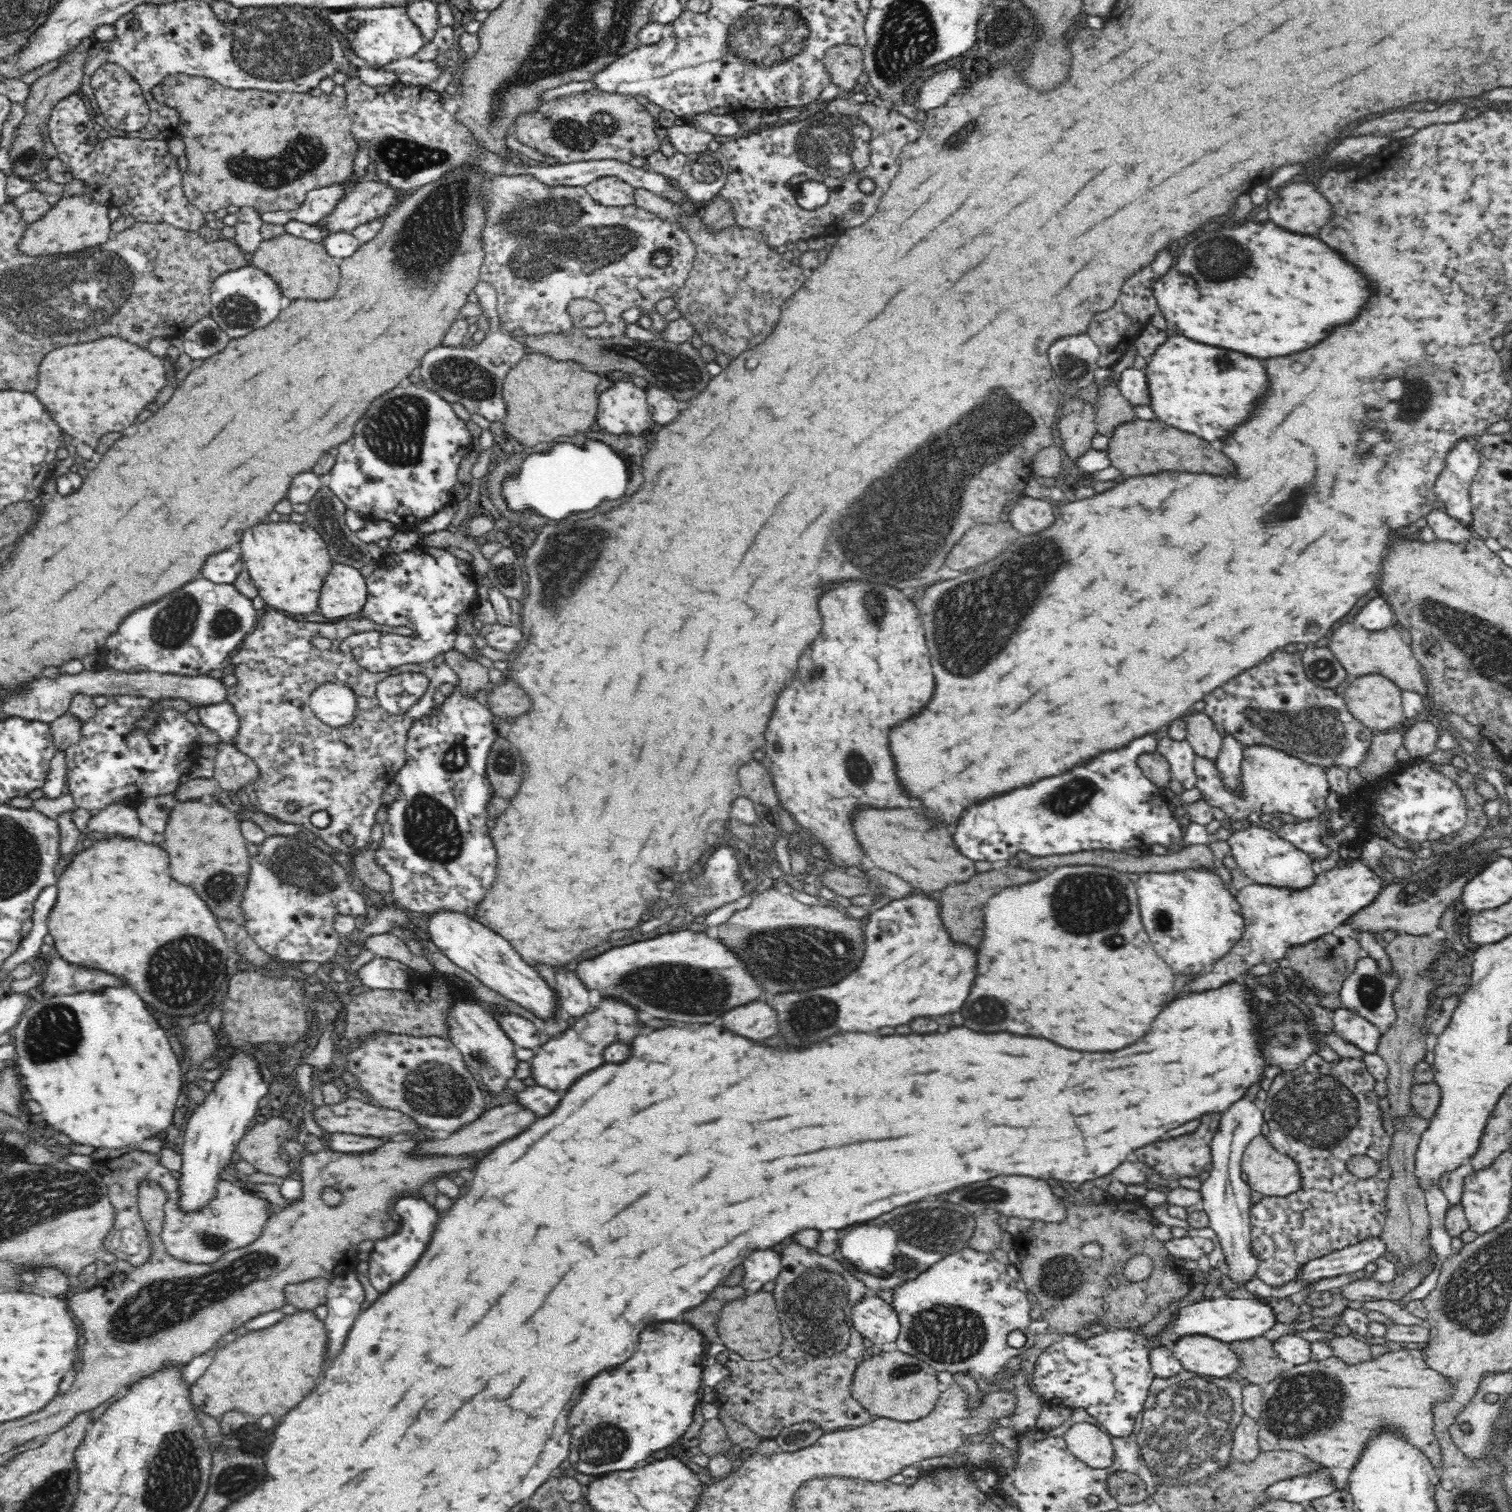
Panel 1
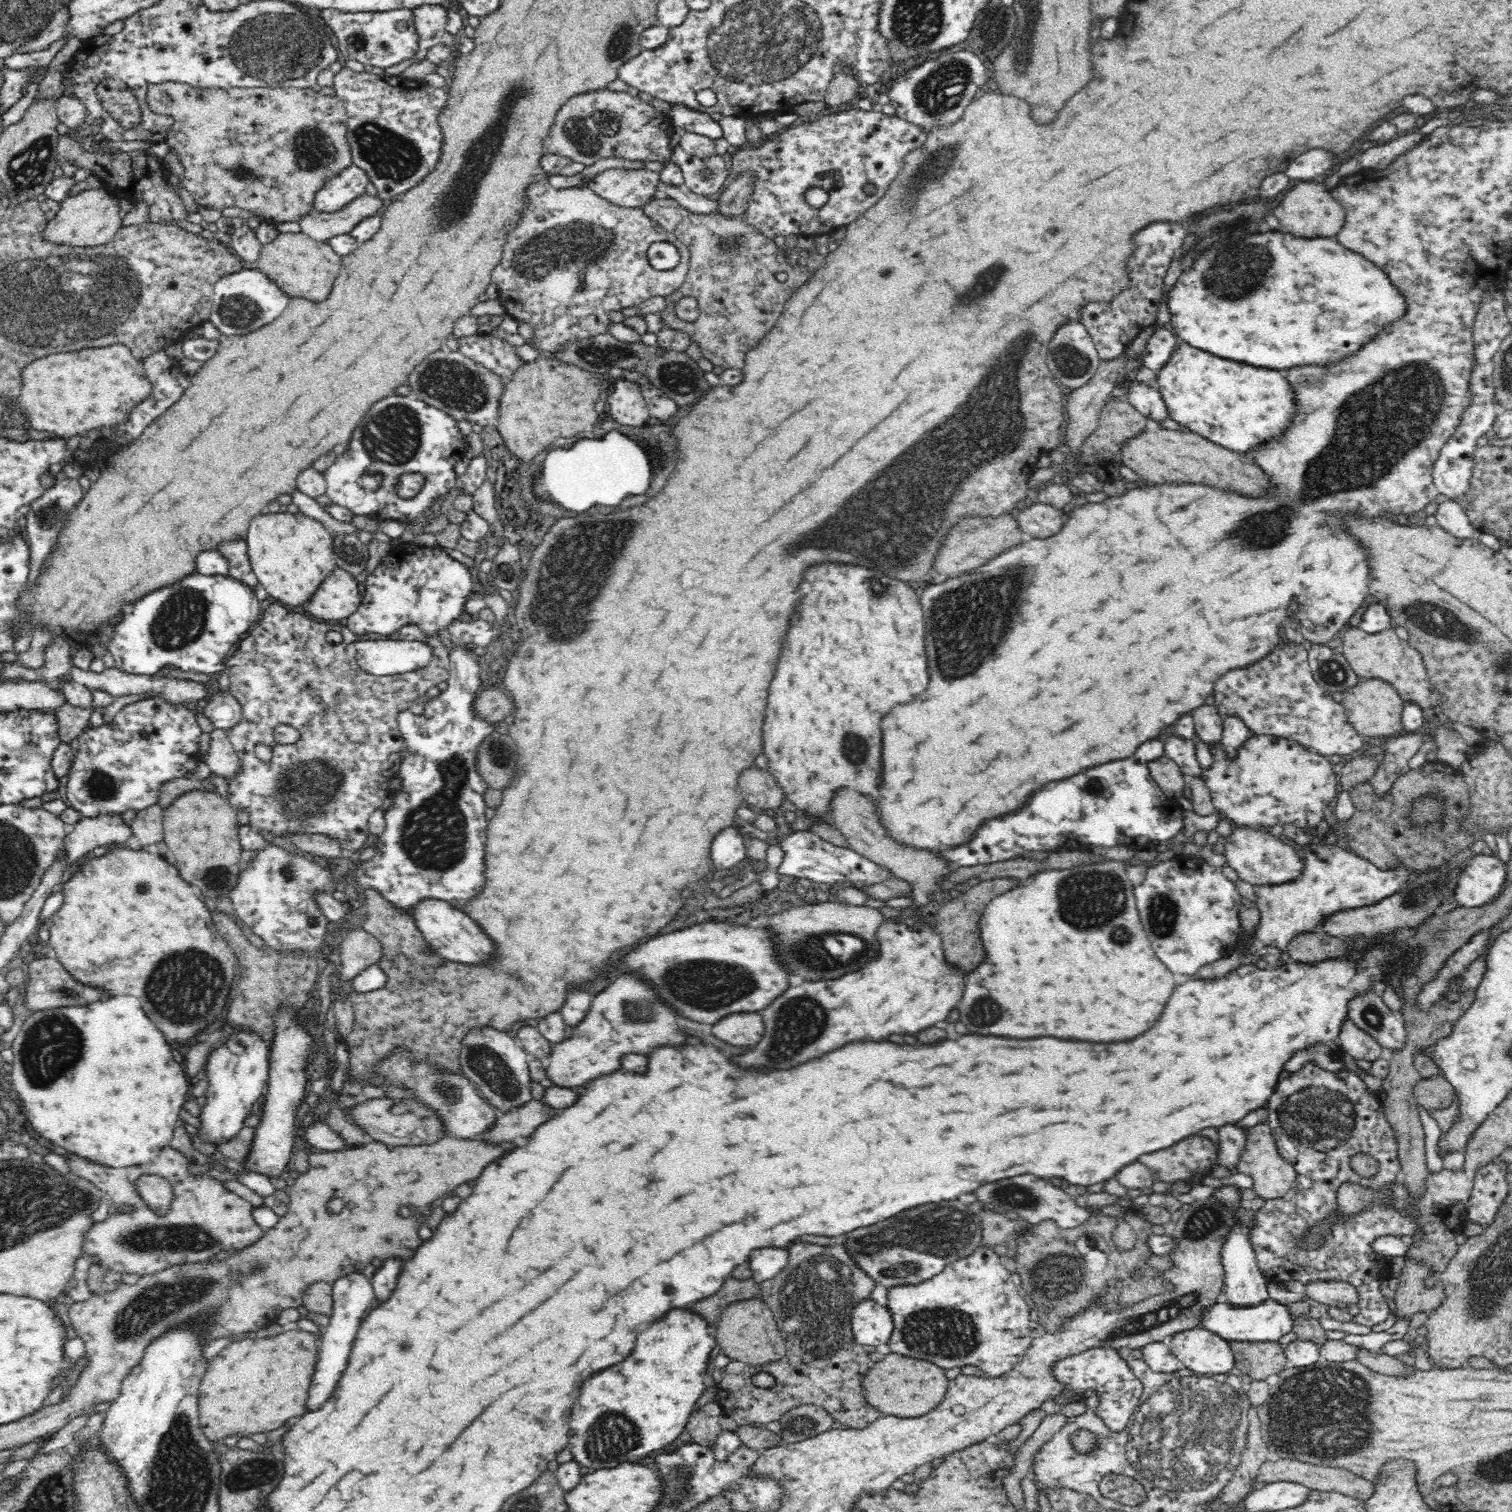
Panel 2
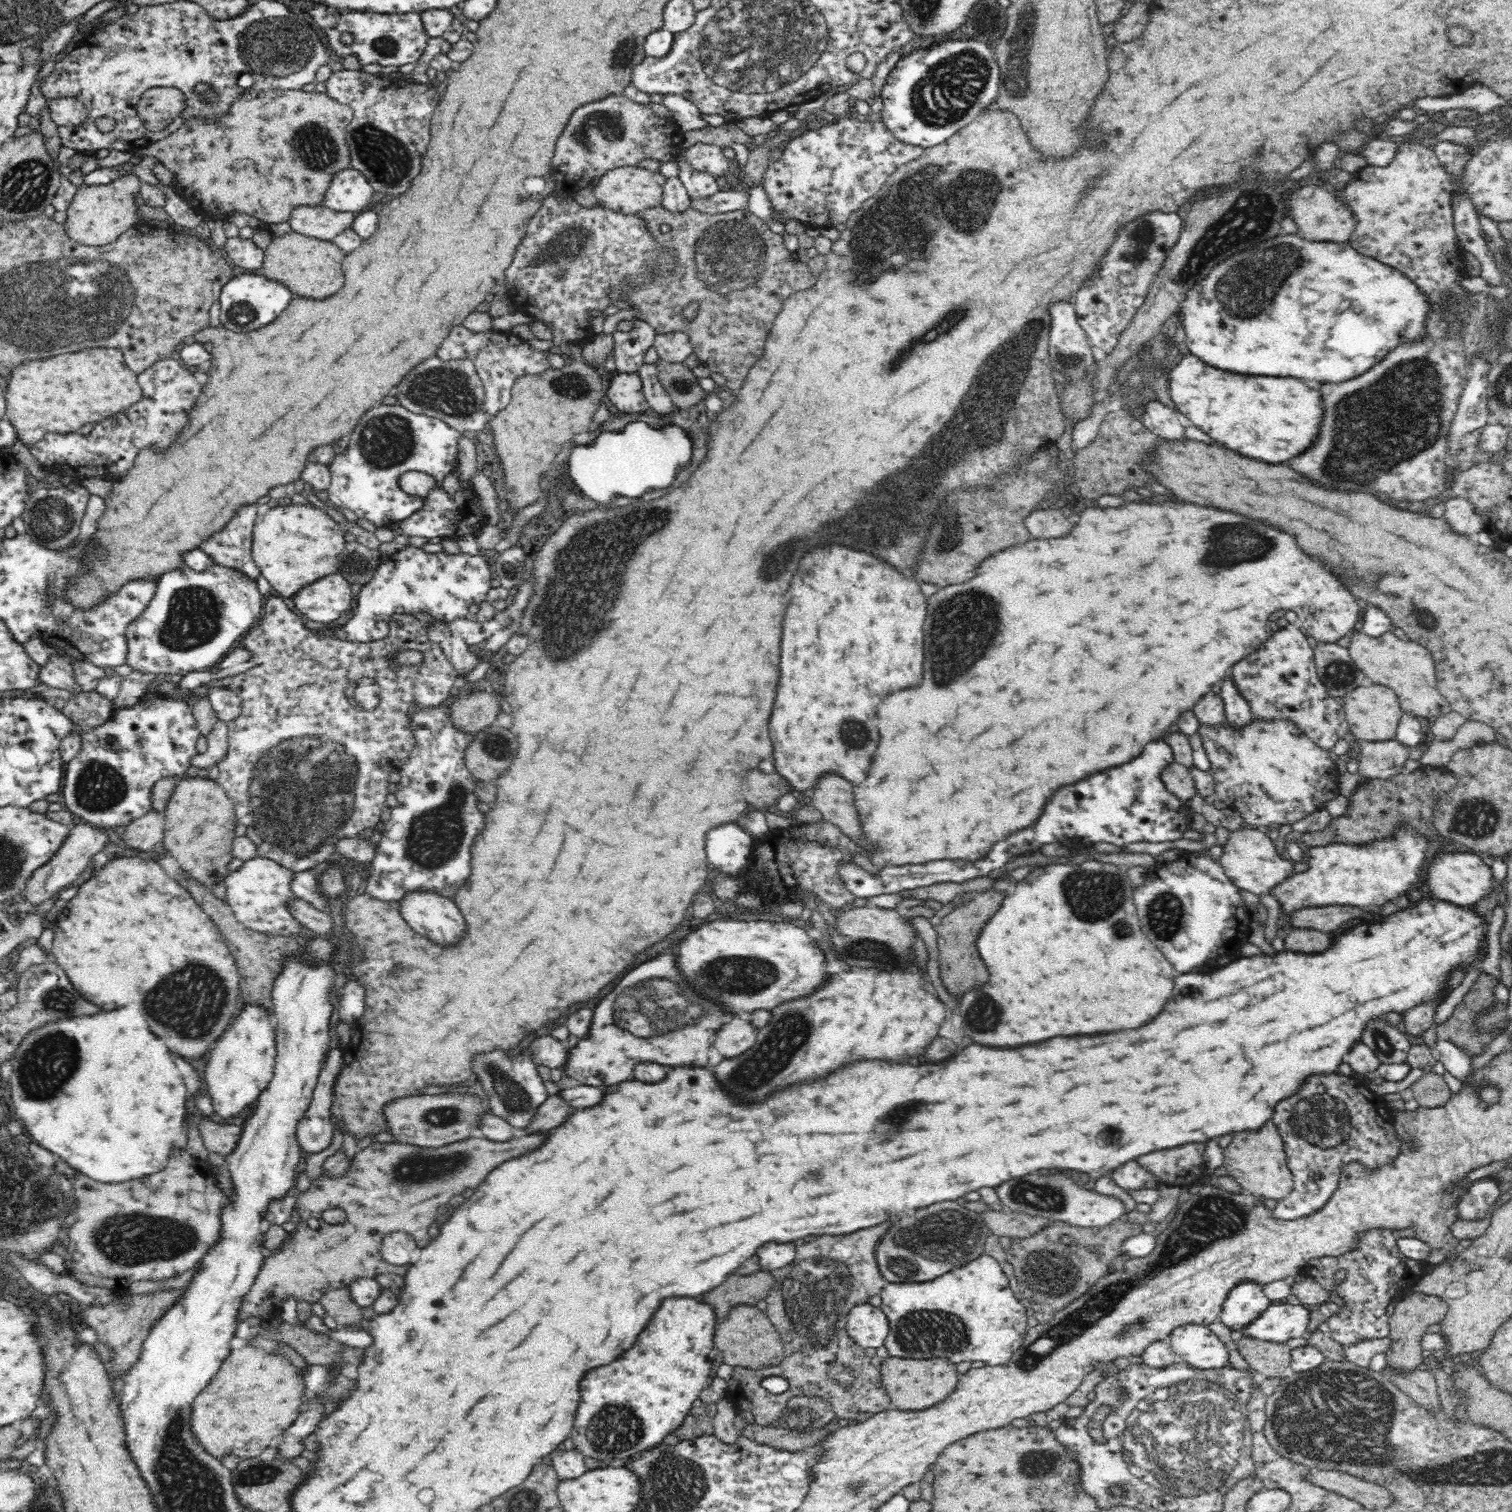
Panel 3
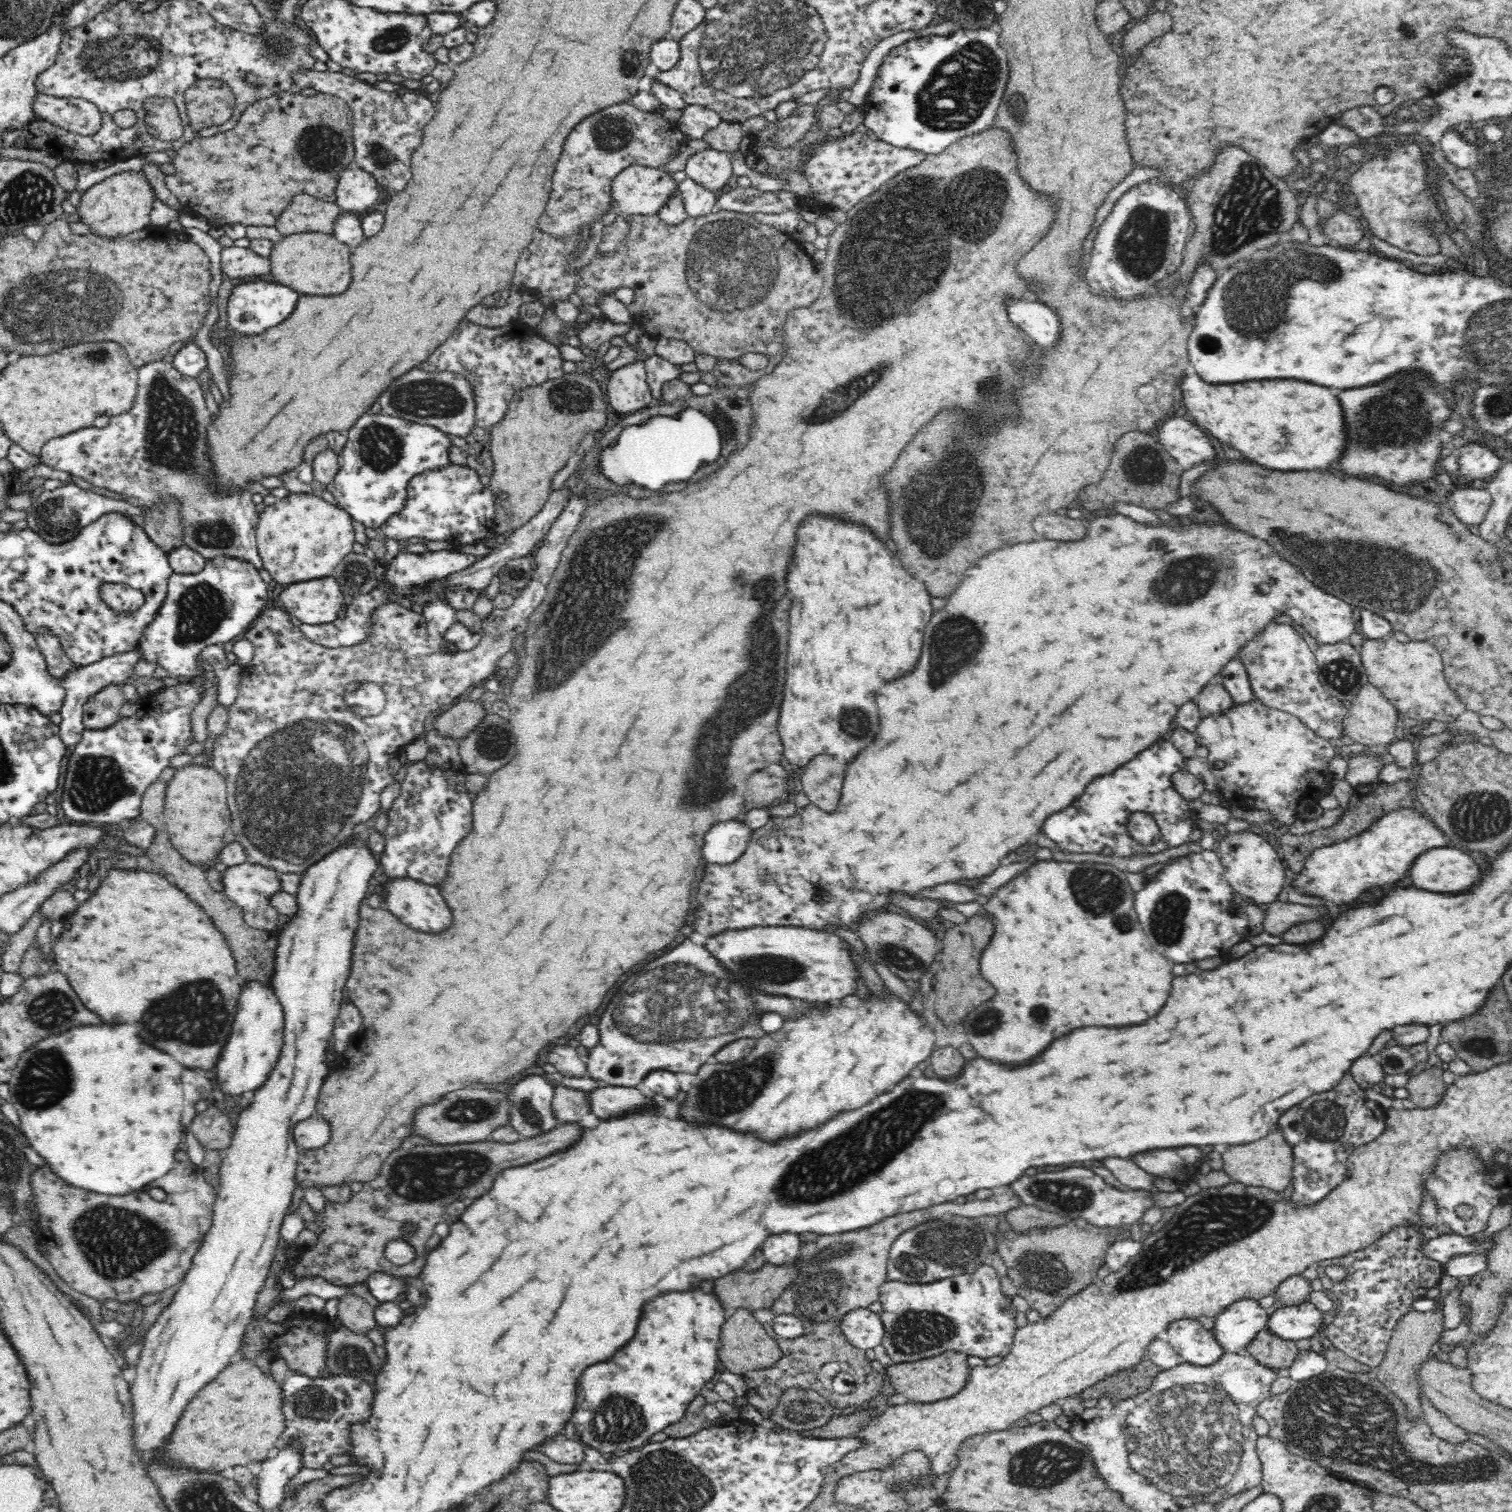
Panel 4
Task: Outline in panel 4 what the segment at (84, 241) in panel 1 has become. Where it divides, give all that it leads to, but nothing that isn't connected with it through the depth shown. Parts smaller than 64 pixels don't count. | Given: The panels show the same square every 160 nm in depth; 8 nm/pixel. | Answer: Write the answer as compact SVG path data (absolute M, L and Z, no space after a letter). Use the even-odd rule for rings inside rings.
M123 171L99 179L90 185L76 206L78 222L88 226L90 235L98 238L120 238L150 225L150 211L156 200L143 171Z

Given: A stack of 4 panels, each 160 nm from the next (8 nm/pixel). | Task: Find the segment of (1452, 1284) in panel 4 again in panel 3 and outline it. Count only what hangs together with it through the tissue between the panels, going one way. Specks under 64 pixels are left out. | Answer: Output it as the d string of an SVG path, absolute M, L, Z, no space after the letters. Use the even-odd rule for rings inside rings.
M1408 1290L1396 1299L1393 1313L1389 1316L1390 1331L1392 1344L1385 1350L1387 1364L1398 1369L1416 1369L1421 1368L1424 1358L1422 1357L1422 1347L1420 1340L1431 1325L1437 1325L1447 1313L1447 1304L1440 1297L1432 1297L1424 1293Z

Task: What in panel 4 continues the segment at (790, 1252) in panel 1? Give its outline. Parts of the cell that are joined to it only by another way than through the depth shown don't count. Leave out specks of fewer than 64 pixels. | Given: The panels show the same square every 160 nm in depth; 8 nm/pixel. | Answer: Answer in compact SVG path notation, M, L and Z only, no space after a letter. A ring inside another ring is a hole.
M1007 1187L1005 1193L992 1195L988 1199L974 1199L962 1204L954 1201L943 1202L925 1209L895 1214L872 1228L856 1230L852 1234L818 1236L812 1244L802 1246L794 1262L797 1270L795 1277L770 1305L769 1310L774 1317L782 1314L794 1316L804 1326L804 1332L794 1338L784 1338L774 1334L772 1326L764 1323L767 1333L779 1344L782 1356L773 1367L750 1370L744 1374L747 1402L760 1412L774 1411L780 1398L790 1389L814 1390L838 1410L856 1411L874 1402L884 1392L885 1371L876 1372L870 1367L871 1360L865 1355L865 1350L857 1349L848 1342L846 1335L841 1331L841 1322L844 1322L844 1316L849 1310L869 1308L872 1302L879 1300L880 1287L887 1281L889 1250L896 1237L914 1225L937 1219L944 1214L960 1214L979 1220L983 1216L1007 1213L1018 1206L1020 1206L1018 1197ZM828 1362L846 1362L853 1368L855 1372L853 1391L839 1394L824 1387L824 1384L832 1383L826 1374L820 1372L821 1367Z

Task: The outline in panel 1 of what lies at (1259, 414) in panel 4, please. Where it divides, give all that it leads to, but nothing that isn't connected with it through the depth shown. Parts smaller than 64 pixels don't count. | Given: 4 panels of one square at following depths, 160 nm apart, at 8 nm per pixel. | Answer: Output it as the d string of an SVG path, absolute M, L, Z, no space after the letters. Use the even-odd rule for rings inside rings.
M1168 336L1150 358L1144 370L1150 408L1162 422L1200 434L1204 440L1218 440L1230 426L1242 422L1252 408L1252 400L1266 386L1264 368L1256 358L1184 336Z

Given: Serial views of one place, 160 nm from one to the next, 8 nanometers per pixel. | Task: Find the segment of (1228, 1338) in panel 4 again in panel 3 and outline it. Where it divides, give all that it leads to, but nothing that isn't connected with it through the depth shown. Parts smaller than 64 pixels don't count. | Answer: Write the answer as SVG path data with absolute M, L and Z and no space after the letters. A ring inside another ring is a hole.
M1242 1279L1228 1291L1221 1306L1219 1320L1230 1330L1238 1330L1266 1310L1270 1303L1262 1283Z

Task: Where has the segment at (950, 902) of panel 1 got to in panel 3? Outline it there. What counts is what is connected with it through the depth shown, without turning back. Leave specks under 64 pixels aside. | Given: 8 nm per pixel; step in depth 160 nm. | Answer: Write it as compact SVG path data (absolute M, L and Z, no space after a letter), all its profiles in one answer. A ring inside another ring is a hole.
M998 890L975 891L968 902L961 902L957 907L954 907L935 927L938 935L940 978L946 990L956 998L960 998L961 996L958 994L964 994L972 986L978 986L988 980L988 968L978 952L977 938L984 923L1000 908L1004 897L1005 894Z

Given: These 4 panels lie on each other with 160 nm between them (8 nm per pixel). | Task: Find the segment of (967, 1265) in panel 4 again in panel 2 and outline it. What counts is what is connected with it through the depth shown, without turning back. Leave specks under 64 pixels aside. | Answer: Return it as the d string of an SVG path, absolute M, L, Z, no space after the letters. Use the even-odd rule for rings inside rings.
M958 1200L928 1202L912 1210L904 1210L888 1220L858 1228L846 1234L844 1246L856 1266L874 1282L886 1288L924 1282L944 1270L949 1262L972 1254L981 1245L981 1222L966 1204ZM930 1212L942 1212L940 1224L930 1224ZM906 1228L910 1228L906 1232ZM874 1246L882 1246L872 1252Z

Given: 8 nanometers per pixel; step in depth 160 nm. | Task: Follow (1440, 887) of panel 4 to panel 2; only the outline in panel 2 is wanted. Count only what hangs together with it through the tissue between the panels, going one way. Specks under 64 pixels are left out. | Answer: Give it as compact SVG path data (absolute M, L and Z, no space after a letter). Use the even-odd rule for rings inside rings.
M1476 854L1462 865L1454 900L1460 907L1480 907L1495 901L1506 884L1507 864L1499 857Z

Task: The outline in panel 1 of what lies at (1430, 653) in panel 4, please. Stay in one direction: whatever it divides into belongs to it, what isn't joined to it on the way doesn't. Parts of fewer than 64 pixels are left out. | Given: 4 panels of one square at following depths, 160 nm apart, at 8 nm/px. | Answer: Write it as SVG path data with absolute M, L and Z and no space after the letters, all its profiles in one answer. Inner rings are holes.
M1347 622L1336 628L1328 640L1328 648L1353 679L1363 674L1383 674L1392 679L1402 690L1412 690L1427 696L1427 677L1423 666L1413 655L1411 646L1400 637L1401 630L1390 626L1385 630L1368 631L1356 622Z

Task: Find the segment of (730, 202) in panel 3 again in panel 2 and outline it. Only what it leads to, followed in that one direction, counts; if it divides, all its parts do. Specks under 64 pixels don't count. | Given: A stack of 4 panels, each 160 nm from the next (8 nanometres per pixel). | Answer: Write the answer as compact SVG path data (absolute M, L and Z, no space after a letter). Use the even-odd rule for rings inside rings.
M658 181L655 186L658 195L675 200L680 206L696 214L714 213L717 205L716 197L705 197L690 192L685 183L679 185Z

